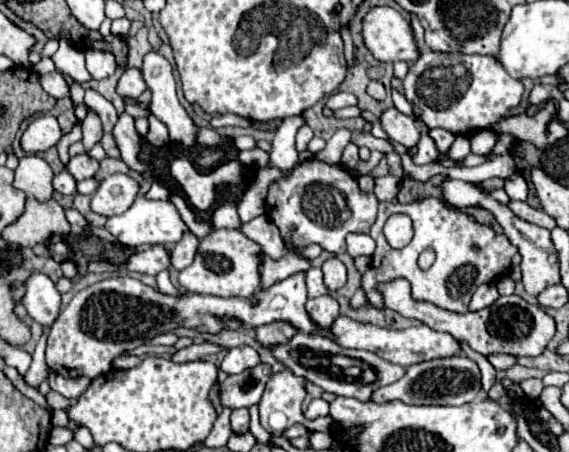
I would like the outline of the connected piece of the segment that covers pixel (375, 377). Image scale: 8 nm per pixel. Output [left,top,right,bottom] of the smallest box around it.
[269,331,405,401]

